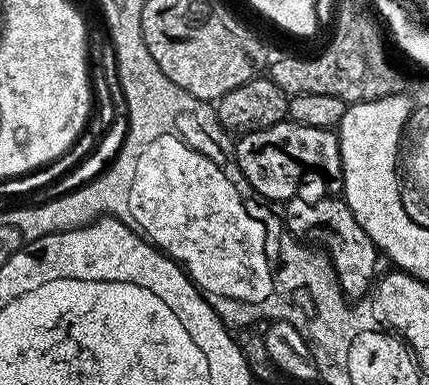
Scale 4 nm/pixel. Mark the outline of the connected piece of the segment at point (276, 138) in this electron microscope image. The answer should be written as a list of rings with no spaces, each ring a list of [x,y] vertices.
[[[289,119],[264,127],[264,131],[241,134],[233,146],[244,179],[259,198],[271,203],[285,203],[289,197],[299,196],[302,180],[309,169],[322,169],[331,190],[342,188],[342,156],[338,134],[334,129],[304,127]]]

